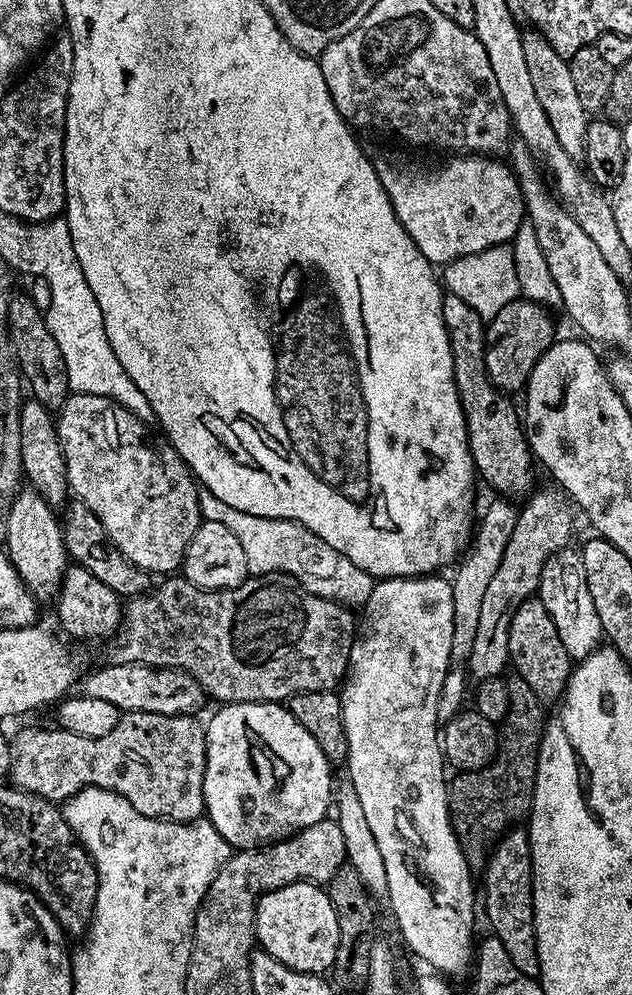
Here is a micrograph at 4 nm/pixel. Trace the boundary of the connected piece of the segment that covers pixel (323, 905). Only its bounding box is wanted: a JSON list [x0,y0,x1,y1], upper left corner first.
[256,884,338,973]

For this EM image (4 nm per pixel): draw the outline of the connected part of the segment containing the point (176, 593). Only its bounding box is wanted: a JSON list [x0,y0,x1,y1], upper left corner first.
[111,572,358,705]

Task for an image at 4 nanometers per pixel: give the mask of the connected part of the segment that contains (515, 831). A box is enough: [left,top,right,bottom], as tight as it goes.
[482,826,540,978]

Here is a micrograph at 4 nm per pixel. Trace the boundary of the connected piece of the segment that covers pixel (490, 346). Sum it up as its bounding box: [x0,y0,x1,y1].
[484,298,558,393]

